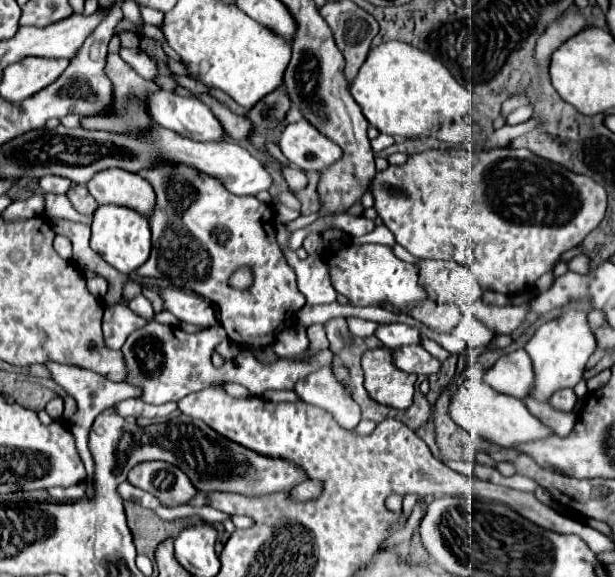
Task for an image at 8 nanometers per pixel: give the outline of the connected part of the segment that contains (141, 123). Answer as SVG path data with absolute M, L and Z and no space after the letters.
M118 53L108 55L106 73L108 73L110 81L114 83L114 109L108 115L84 117L82 127L86 127L86 129L106 129L106 131L118 131L118 133L122 133L122 131L144 131L152 121L150 121L148 113L144 113L146 111L146 101L142 97L146 93L150 93L152 89L160 89L160 87L154 81L142 79L128 63L122 61L122 57Z

